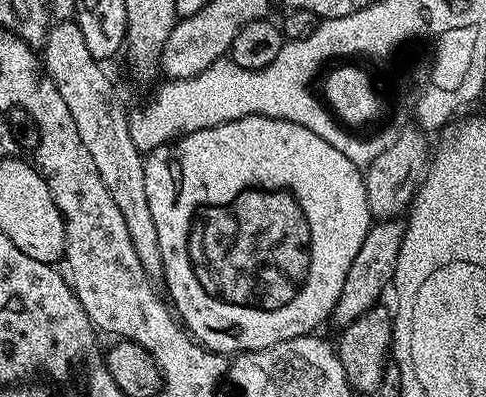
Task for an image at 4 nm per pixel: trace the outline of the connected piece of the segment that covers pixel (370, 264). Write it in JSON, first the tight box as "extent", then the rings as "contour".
{"extent":[332,219,405,327],"contour":[[[394,219],[392,221],[377,221],[370,224],[367,235],[363,239],[363,247],[359,247],[355,260],[347,271],[347,279],[343,279],[343,291],[333,308],[332,324],[344,327],[355,323],[363,311],[378,304],[381,296],[390,288],[395,275],[395,263],[399,259],[399,247],[403,247],[405,234],[405,221]]]}

